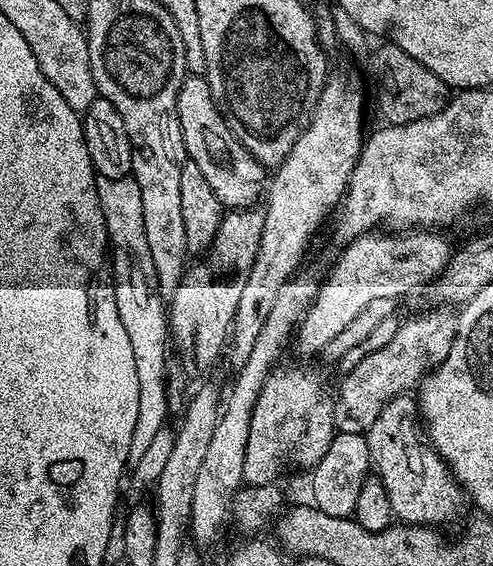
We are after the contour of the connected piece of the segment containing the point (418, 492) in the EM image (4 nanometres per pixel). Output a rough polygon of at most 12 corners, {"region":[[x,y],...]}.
{"region":[[411,395],[366,439],[399,523],[440,526],[466,493],[422,435]]}

